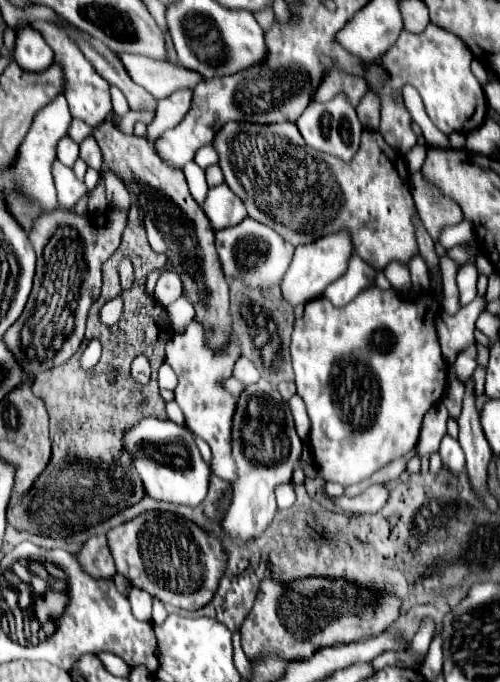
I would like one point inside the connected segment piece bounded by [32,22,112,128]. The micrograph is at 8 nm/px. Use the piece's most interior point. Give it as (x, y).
(88, 95)

